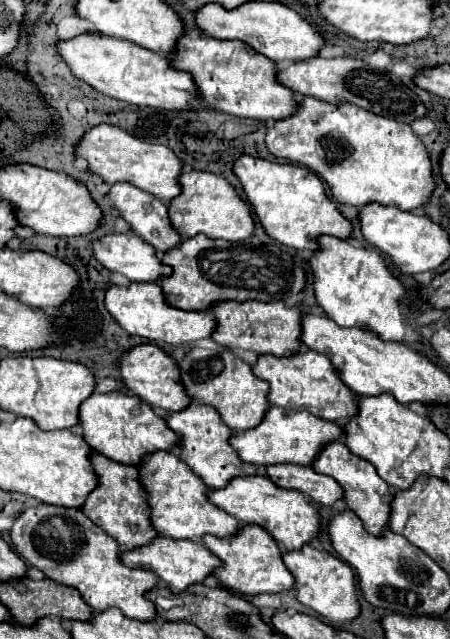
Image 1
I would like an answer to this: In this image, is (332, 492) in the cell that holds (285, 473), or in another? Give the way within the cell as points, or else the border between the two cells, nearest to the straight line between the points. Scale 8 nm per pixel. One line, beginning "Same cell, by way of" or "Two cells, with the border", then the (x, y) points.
Same cell, by way of (293, 469), (327, 483)

